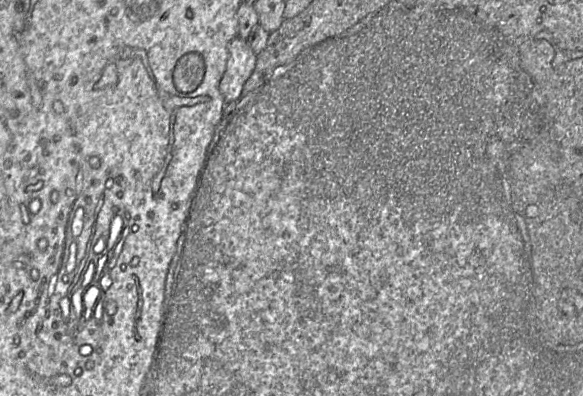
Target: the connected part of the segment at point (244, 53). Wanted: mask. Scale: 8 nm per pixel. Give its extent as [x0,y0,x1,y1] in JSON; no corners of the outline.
[219,36,257,103]

